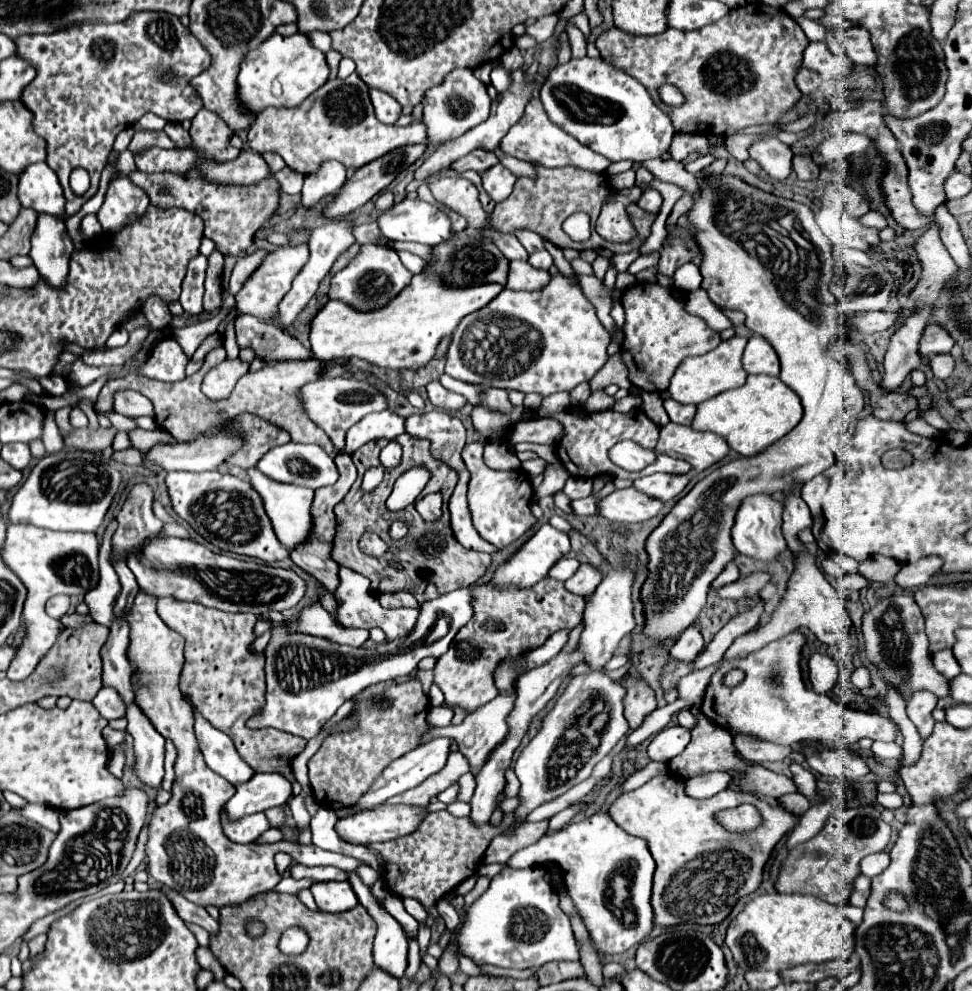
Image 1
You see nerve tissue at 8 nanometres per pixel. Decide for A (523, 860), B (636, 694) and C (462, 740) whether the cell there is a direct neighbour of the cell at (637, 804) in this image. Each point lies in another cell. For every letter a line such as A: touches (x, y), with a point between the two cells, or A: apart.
A: touches (650, 854)
B: apart
C: apart

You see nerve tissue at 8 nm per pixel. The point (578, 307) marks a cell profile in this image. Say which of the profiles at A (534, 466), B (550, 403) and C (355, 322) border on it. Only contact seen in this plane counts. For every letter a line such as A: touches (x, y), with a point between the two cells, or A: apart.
A: apart
B: touches (557, 392)
C: touches (476, 311)

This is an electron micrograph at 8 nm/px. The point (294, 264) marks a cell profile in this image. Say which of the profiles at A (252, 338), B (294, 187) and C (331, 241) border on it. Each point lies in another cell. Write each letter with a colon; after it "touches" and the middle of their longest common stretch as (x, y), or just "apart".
A: touches (257, 317)
B: apart
C: touches (293, 278)

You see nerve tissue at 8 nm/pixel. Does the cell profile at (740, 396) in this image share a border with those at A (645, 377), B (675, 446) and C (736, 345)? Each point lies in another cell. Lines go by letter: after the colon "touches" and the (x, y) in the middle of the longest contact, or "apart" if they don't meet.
A: apart
B: touches (716, 434)
C: touches (724, 391)

